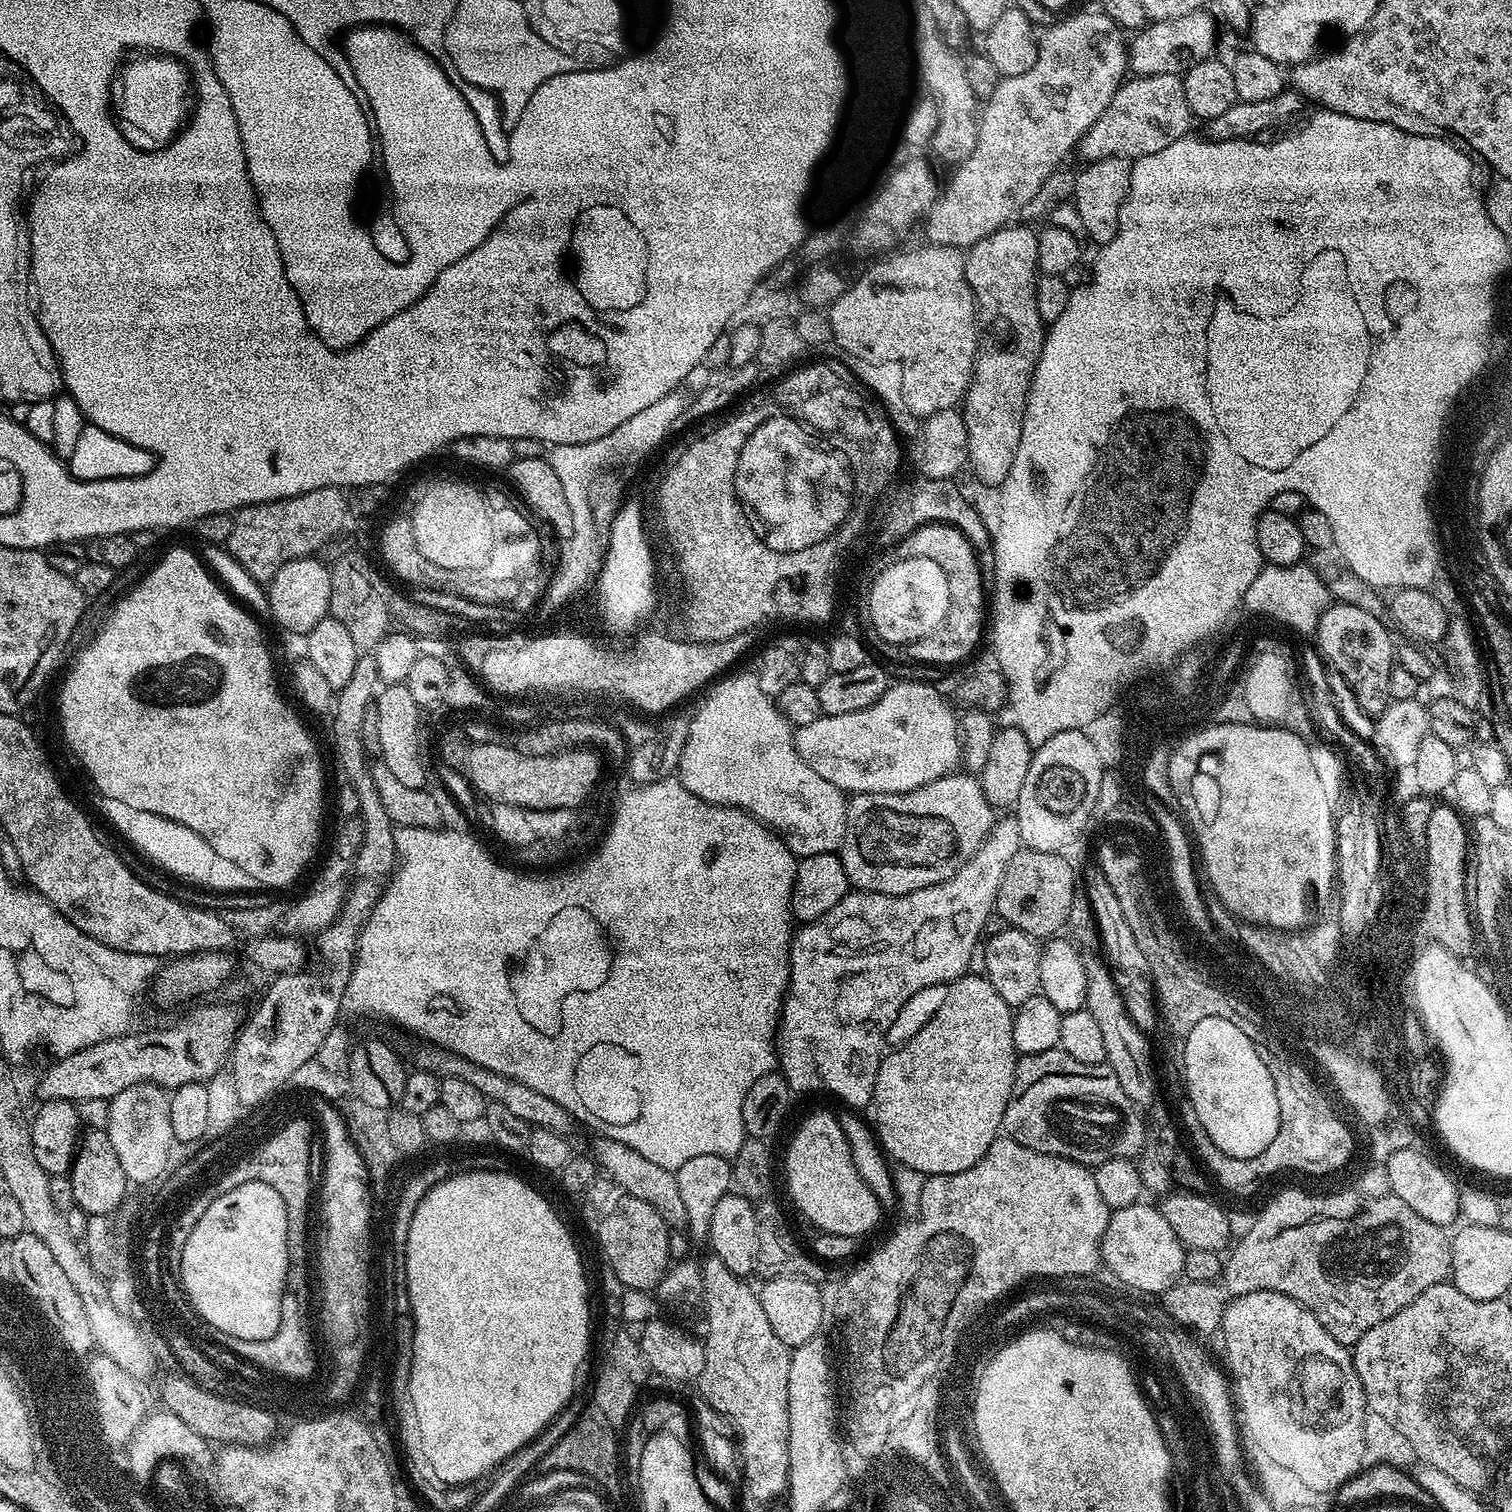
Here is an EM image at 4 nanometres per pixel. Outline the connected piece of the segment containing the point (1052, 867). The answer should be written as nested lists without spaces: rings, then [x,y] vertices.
[[[1024,848],[1018,854],[1014,854],[1010,866],[1006,866],[1006,874],[1002,874],[1002,884],[998,886],[994,912],[1000,915],[1008,926],[1026,934],[1037,938],[1055,937],[1059,933],[1056,931],[1067,922],[1068,915],[1072,912],[1072,903],[1076,900],[1076,876],[1078,880],[1077,869],[1068,865],[1061,853]]]

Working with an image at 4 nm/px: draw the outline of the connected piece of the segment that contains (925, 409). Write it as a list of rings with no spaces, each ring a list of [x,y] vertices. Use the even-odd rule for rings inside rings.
[[[941,244],[923,247],[912,248],[909,252],[893,251],[877,259],[880,261],[856,281],[853,279],[826,312],[835,347],[844,344],[839,350],[841,353],[852,348],[856,356],[868,356],[868,360],[896,360],[896,364],[900,364],[900,372],[904,372],[904,396],[908,396],[908,404],[916,408],[916,418],[956,408],[963,401],[968,384],[973,380],[978,343],[976,299],[966,282],[961,249]]]

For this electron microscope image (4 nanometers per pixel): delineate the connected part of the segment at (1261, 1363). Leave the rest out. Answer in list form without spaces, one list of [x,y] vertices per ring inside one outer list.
[[[1258,1290],[1250,1294],[1232,1296],[1225,1303],[1224,1317],[1220,1323],[1219,1335],[1224,1336],[1224,1360],[1227,1375],[1230,1377],[1230,1387],[1234,1393],[1234,1403],[1238,1409],[1238,1420],[1246,1433],[1247,1439],[1255,1438],[1259,1444],[1271,1453],[1275,1460],[1284,1464],[1284,1467],[1292,1469],[1301,1479],[1312,1485],[1312,1488],[1332,1488],[1332,1485],[1340,1487],[1346,1483],[1351,1476],[1361,1471],[1360,1465],[1360,1424],[1363,1416],[1363,1404],[1366,1398],[1362,1382],[1358,1378],[1358,1370],[1352,1361],[1351,1351],[1345,1345],[1339,1344],[1331,1334],[1322,1326],[1320,1319],[1304,1308],[1294,1298],[1286,1294],[1278,1294],[1270,1290]]]

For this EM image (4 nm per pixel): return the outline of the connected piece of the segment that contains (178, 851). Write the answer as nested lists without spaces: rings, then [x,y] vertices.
[[[102,800],[102,810],[116,823],[117,830],[138,851],[145,852],[154,863],[161,864],[166,871],[173,872],[176,876],[185,876],[186,879],[193,880],[196,884],[205,884],[203,886],[205,889],[219,890],[224,894],[243,894],[266,889],[266,882],[261,881],[260,876],[252,879],[251,876],[245,874],[243,868],[239,868],[234,862],[222,860],[200,838],[196,838],[192,832],[180,826],[172,826],[150,814],[136,814],[124,804],[114,802],[114,800]]]

